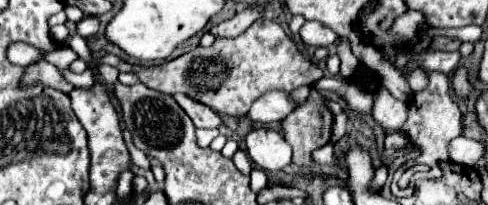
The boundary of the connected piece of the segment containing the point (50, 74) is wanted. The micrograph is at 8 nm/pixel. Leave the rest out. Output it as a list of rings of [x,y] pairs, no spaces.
[[[38,62],[34,66],[28,66],[20,84],[22,84],[22,88],[44,84],[44,86],[56,88],[56,90],[66,92],[66,94],[74,88],[70,82],[66,82],[66,78],[50,62]]]

